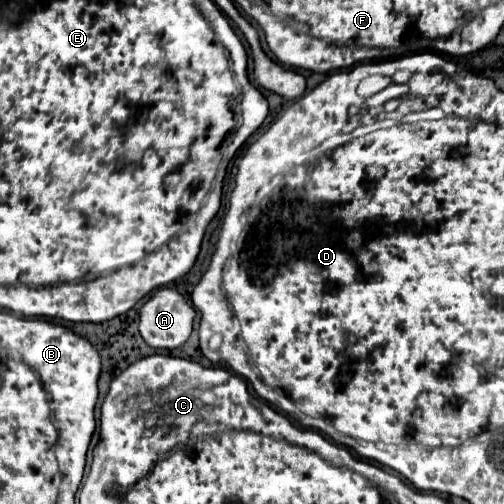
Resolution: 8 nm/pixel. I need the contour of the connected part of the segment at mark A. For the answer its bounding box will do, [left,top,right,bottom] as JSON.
[139,288,197,350]

